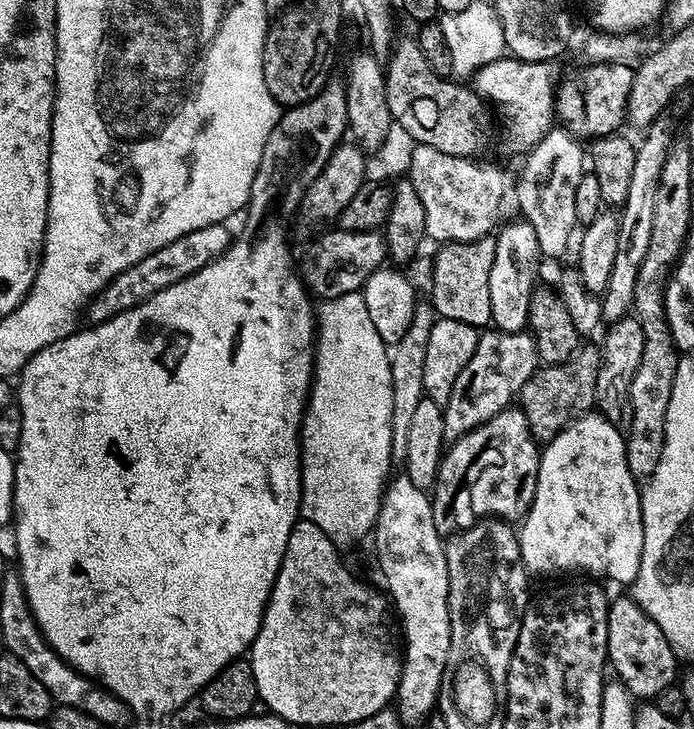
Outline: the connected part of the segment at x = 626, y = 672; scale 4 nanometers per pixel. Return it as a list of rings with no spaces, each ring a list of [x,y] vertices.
[[[624,594],[608,606],[608,664],[616,671],[615,679],[624,684],[629,694],[640,702],[652,702],[662,690],[678,680],[678,657],[672,651],[666,634],[654,618],[631,595]]]

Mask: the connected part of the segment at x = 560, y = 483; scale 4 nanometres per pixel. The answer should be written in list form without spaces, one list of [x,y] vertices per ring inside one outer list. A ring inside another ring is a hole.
[[[589,414],[579,416],[549,444],[543,445],[534,498],[518,528],[522,562],[529,573],[572,572],[575,568],[581,568],[589,572],[592,578],[605,576],[624,586],[632,585],[640,569],[644,527],[640,509],[642,488],[630,474],[630,466],[626,466],[625,439],[625,433],[604,416]]]

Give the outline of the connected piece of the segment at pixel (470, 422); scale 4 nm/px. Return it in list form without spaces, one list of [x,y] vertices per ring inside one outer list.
[[[481,331],[480,341],[470,362],[462,366],[462,374],[458,374],[454,390],[450,390],[450,398],[442,405],[445,441],[461,440],[465,434],[503,412],[519,397],[522,386],[526,386],[526,382],[539,367],[540,355],[536,349],[536,338],[531,331]]]

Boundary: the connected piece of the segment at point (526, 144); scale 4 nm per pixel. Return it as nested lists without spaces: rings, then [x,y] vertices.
[[[503,58],[482,66],[474,75],[474,87],[489,105],[500,107],[508,127],[508,144],[514,151],[531,150],[554,127],[556,116],[557,65],[535,64],[515,58]]]

